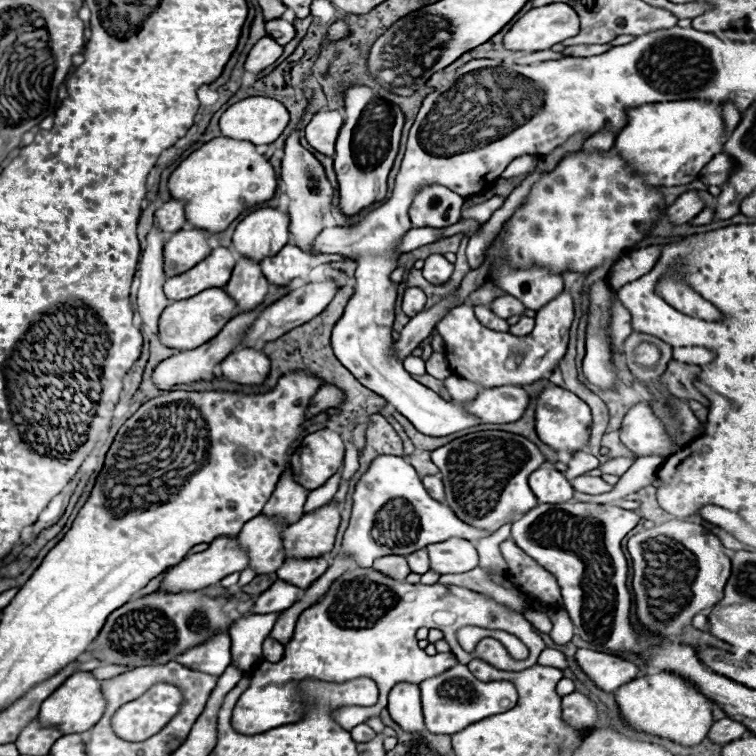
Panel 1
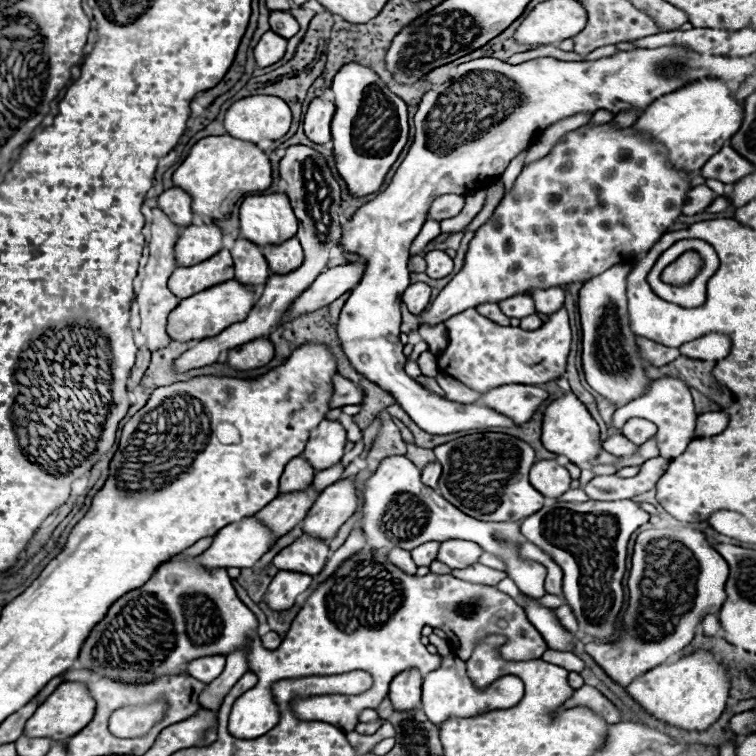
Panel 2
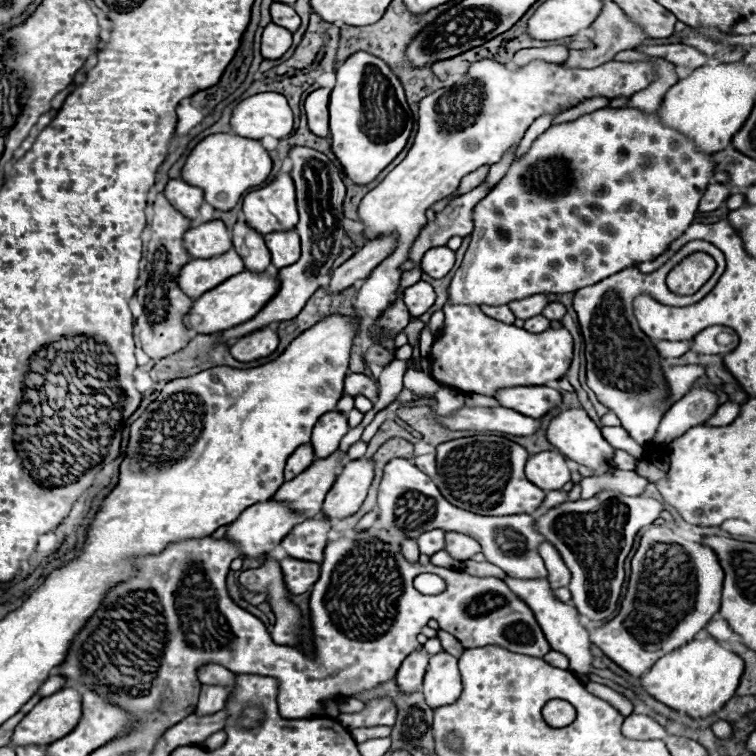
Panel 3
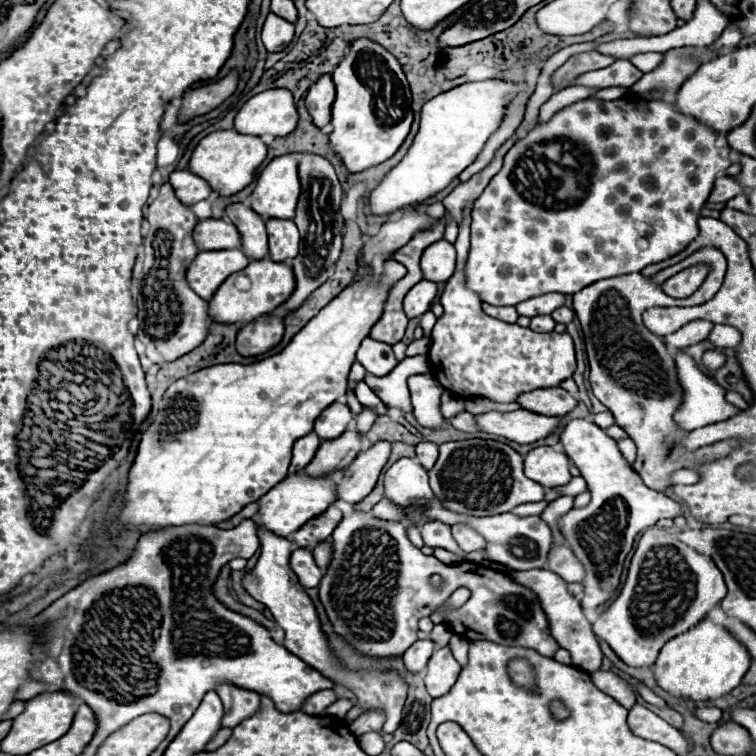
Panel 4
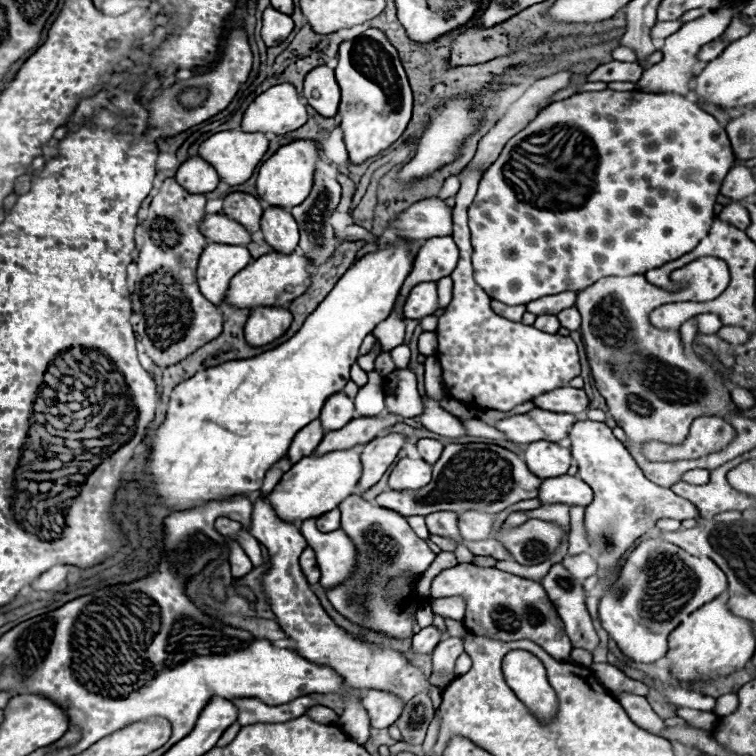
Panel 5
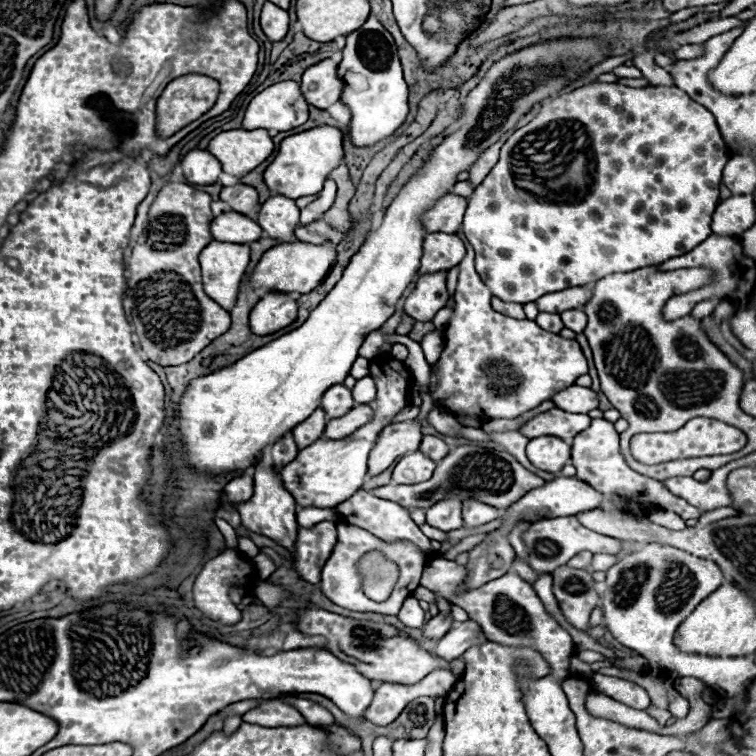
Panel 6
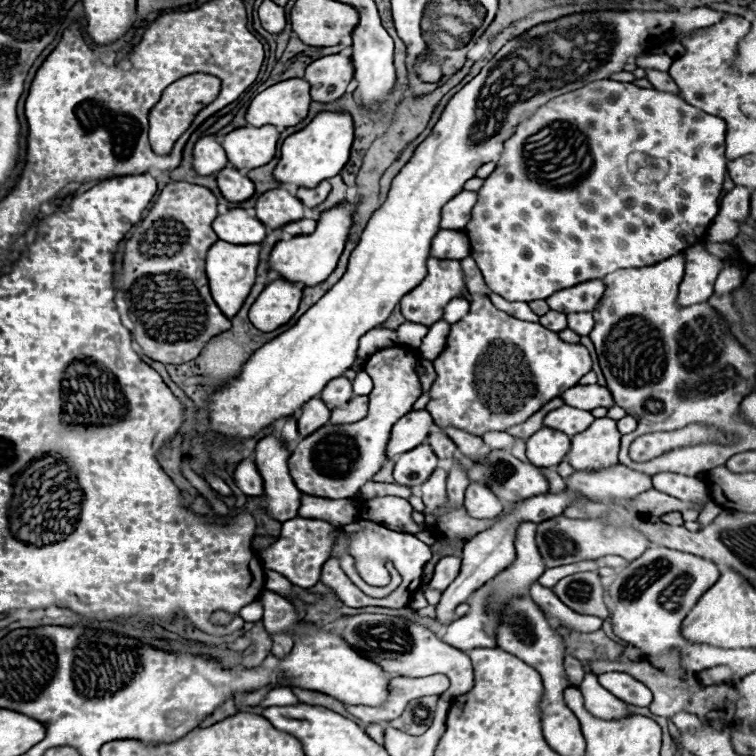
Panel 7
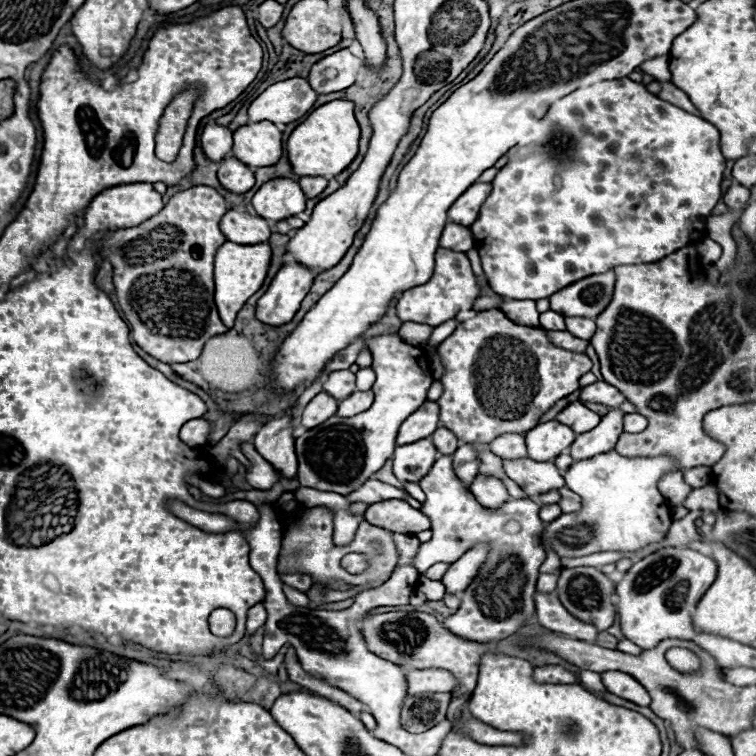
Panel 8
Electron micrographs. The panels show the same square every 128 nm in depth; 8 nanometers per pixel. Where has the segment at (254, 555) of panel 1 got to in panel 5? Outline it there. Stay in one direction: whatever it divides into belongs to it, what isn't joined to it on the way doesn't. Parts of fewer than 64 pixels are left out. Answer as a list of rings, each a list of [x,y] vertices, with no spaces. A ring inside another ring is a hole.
[[[386,412],[378,418],[354,418],[346,426],[342,426],[342,430],[326,432],[322,442],[316,448],[316,454],[344,450],[344,448],[352,448],[356,444],[368,444],[372,438],[378,436],[380,430],[390,428],[402,420],[404,420],[402,416],[390,414],[390,412]]]

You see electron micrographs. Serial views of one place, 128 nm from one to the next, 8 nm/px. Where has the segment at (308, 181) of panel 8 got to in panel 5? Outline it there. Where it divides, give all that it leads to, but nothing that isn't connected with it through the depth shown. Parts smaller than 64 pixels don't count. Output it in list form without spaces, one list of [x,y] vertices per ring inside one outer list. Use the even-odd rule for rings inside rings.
[[[318,170],[310,196],[302,204],[290,208],[290,212],[296,218],[298,228],[300,228],[300,244],[298,244],[298,248],[302,252],[298,252],[298,254],[306,254],[310,260],[314,260],[316,266],[322,266],[338,248],[338,244],[334,240],[334,230],[328,224],[328,218],[336,210],[338,202],[340,202],[340,184],[334,178],[330,178],[330,176],[326,176],[324,172]]]

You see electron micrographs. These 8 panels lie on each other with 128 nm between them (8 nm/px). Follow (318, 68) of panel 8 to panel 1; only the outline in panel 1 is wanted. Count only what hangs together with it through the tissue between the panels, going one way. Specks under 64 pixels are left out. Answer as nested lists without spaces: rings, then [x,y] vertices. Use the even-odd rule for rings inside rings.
[[[318,110],[306,126],[306,140],[312,148],[326,156],[334,156],[334,144],[342,128],[344,114],[340,110]]]

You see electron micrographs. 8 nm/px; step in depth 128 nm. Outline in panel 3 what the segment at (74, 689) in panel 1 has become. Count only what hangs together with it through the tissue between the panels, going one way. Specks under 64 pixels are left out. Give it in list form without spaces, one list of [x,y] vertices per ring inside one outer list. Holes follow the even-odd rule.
[[[62,688],[52,696],[42,698],[42,702],[38,702],[38,706],[34,706],[26,718],[22,718],[22,722],[16,726],[12,738],[10,738],[10,748],[18,748],[18,746],[42,746],[42,744],[50,744],[58,738],[64,738],[66,734],[70,734],[74,730],[74,724],[80,720],[82,716],[82,698],[78,694],[78,690],[74,688]]]

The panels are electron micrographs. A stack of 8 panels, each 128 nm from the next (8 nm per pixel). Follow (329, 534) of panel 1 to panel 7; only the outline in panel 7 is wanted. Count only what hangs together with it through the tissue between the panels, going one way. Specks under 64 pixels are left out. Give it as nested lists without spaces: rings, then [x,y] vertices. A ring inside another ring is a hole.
[[[412,410],[404,418],[400,418],[390,434],[390,442],[386,448],[388,458],[402,454],[414,446],[420,446],[428,438],[428,430],[434,424],[428,410]]]

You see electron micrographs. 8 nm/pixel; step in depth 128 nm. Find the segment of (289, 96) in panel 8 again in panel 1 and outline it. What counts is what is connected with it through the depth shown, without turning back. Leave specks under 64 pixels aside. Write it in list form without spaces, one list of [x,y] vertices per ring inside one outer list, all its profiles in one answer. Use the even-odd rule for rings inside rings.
[[[250,96],[232,104],[220,116],[220,130],[234,140],[270,144],[278,140],[290,122],[286,106],[268,96]]]

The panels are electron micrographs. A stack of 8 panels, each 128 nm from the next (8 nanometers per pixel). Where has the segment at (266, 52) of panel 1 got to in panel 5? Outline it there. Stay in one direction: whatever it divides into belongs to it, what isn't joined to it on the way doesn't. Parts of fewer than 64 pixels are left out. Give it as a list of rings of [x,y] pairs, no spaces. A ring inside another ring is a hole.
[[[268,6],[264,10],[262,16],[262,40],[266,42],[266,46],[276,46],[280,42],[284,42],[288,38],[288,34],[292,32],[294,22],[288,14],[282,14],[278,10],[274,10],[272,6]]]

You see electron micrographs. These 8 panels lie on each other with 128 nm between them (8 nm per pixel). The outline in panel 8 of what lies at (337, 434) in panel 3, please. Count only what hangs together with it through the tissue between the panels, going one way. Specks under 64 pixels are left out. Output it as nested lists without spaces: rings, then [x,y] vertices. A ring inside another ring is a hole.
[[[336,370],[324,382],[324,390],[336,400],[344,400],[356,390],[356,374],[350,370]]]

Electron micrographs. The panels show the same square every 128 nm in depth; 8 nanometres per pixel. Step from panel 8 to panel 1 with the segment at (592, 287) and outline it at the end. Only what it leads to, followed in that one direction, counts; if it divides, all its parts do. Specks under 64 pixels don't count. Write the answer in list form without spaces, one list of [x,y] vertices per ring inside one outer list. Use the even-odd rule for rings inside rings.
[[[500,296],[494,302],[490,302],[490,308],[494,310],[494,314],[498,314],[500,318],[510,318],[510,316],[522,316],[526,306],[522,302],[518,302],[518,298],[510,298],[510,296]]]

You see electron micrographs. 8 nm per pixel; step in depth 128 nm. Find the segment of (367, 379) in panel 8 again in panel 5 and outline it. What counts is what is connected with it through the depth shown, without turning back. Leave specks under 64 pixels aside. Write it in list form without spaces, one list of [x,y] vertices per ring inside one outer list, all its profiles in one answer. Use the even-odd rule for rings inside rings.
[[[376,370],[368,372],[368,382],[358,390],[354,404],[356,404],[358,416],[376,416],[384,410],[382,376]]]

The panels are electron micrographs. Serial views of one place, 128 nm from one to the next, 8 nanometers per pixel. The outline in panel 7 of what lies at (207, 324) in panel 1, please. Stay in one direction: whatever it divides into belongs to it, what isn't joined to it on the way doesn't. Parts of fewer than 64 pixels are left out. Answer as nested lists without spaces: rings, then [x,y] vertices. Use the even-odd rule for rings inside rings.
[[[342,202],[336,204],[330,210],[324,210],[316,222],[316,230],[312,234],[304,234],[304,236],[294,236],[292,240],[282,240],[274,246],[272,254],[270,254],[270,268],[276,270],[282,278],[290,280],[290,282],[302,282],[304,286],[314,286],[322,280],[326,280],[330,276],[330,272],[334,270],[334,266],[338,264],[338,258],[346,246],[346,238],[348,238],[348,230],[352,226],[352,218],[358,210],[358,202]]]

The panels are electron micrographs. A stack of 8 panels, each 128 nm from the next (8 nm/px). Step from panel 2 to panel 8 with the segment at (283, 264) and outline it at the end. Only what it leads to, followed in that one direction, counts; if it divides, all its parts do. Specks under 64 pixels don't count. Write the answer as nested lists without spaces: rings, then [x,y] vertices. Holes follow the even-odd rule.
[[[274,178],[262,184],[262,188],[254,194],[252,204],[256,212],[268,222],[276,222],[282,218],[296,216],[306,210],[306,196],[302,188],[292,178]]]

